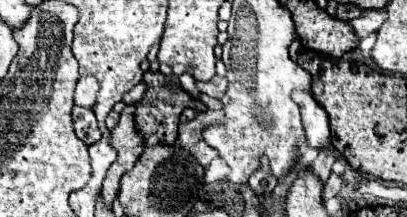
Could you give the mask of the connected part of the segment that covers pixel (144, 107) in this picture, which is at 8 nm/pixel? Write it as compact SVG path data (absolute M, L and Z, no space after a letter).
M148 71L144 77L144 83L146 83L146 93L144 93L142 101L136 103L136 113L134 113L136 129L142 135L146 145L154 145L154 143L174 145L176 129L178 129L178 117L180 117L182 109L184 107L196 107L196 105L198 105L198 109L206 109L206 107L202 105L202 101L196 101L196 99L192 101L192 97L188 97L188 93L182 91L180 87L166 89L164 87L166 75L162 75L162 73L150 73Z

